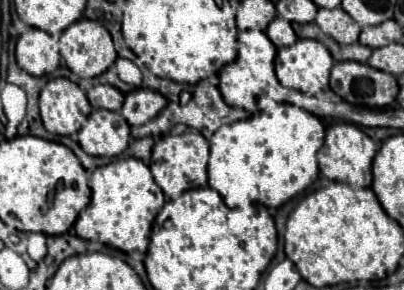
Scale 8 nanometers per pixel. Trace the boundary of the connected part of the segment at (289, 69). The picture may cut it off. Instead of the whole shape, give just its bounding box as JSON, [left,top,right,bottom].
[275,39,335,95]

